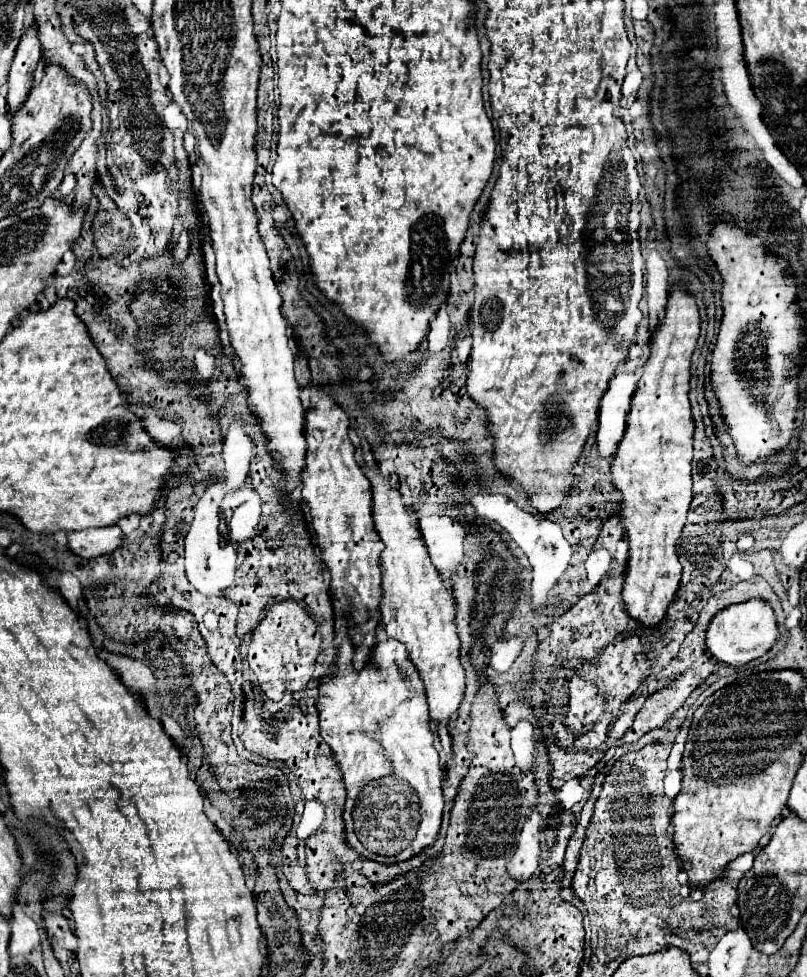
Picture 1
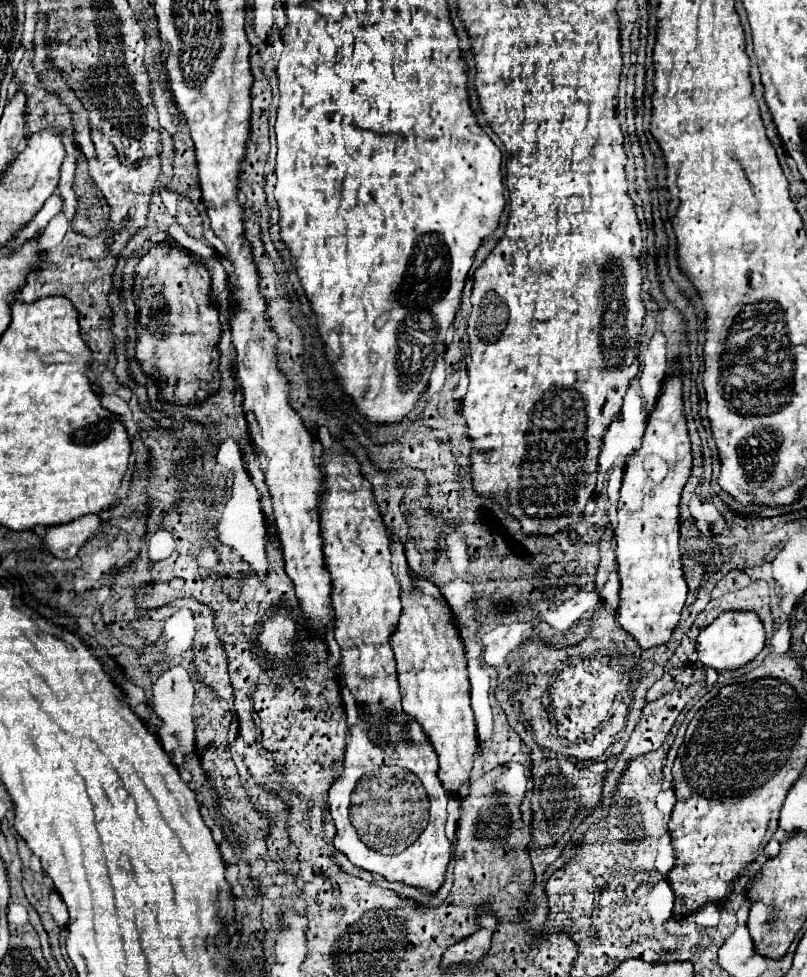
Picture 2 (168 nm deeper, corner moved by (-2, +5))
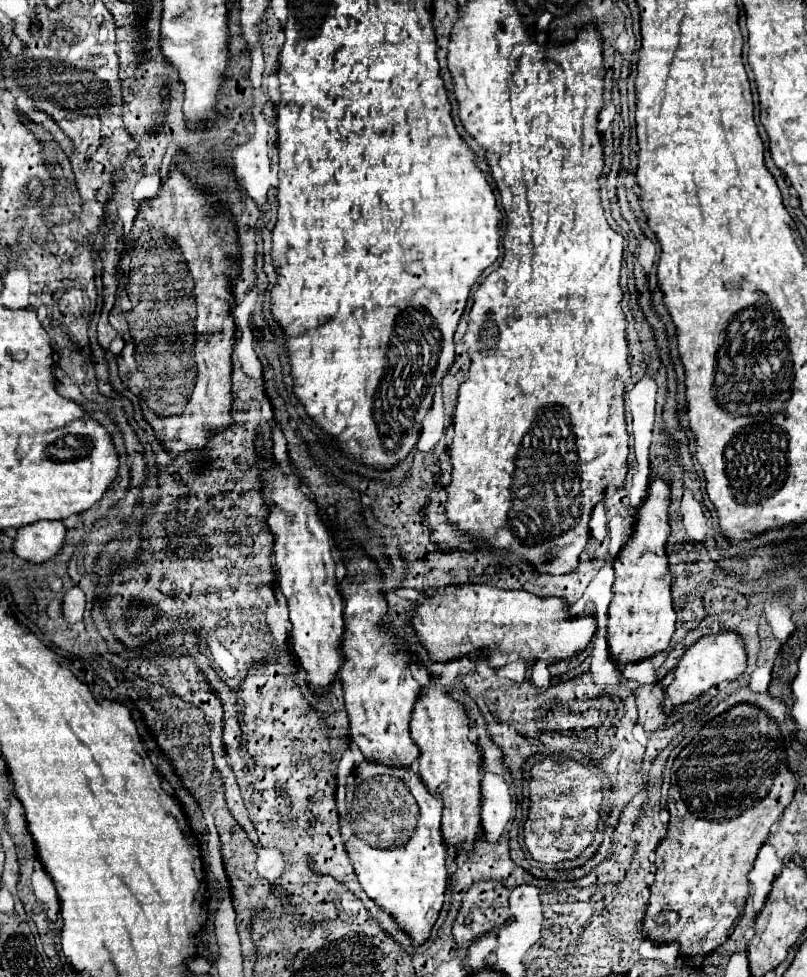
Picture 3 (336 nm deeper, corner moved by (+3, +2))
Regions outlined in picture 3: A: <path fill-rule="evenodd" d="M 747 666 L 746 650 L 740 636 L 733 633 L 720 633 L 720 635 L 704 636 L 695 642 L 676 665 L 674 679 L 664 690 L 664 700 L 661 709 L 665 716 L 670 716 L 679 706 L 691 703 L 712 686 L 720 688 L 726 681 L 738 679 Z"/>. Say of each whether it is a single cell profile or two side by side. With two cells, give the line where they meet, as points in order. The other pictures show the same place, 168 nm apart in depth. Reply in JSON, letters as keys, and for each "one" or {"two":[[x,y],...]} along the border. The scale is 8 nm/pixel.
{"A":"one"}

